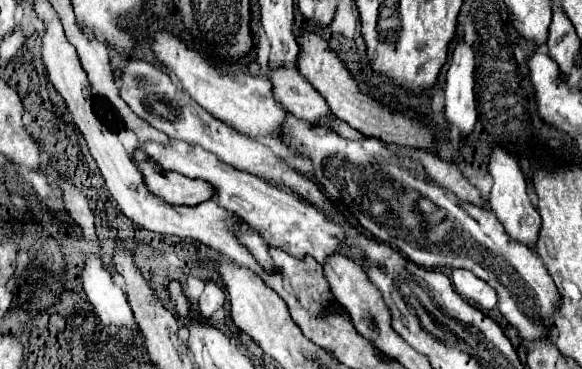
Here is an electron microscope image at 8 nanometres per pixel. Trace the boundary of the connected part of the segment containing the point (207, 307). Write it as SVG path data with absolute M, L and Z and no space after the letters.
M206 282L202 296L198 298L198 314L204 320L210 320L218 308L224 304L224 292L214 282Z

